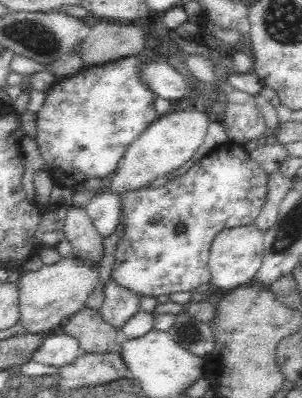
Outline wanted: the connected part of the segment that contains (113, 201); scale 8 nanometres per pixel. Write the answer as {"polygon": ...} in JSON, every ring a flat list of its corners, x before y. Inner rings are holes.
{"polygon":[[103,187,85,206,88,216,102,236,112,234,120,218,121,195]]}

